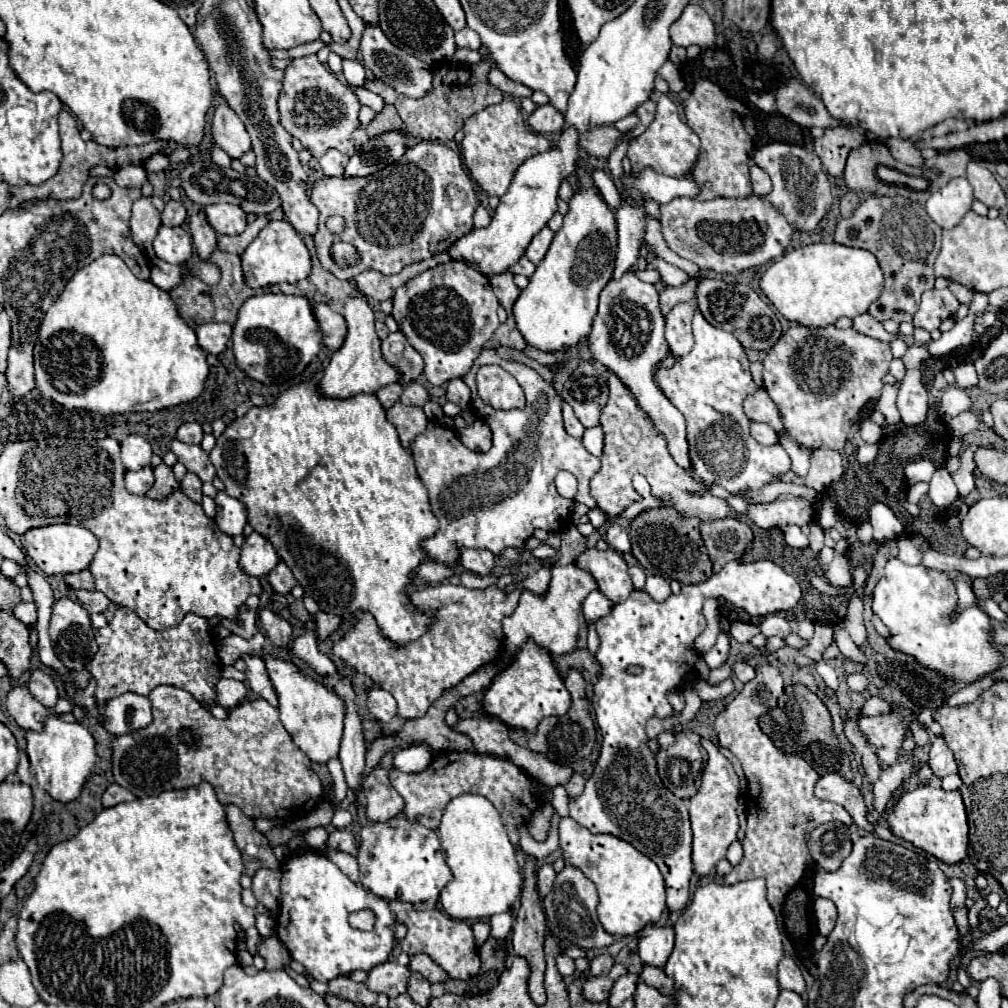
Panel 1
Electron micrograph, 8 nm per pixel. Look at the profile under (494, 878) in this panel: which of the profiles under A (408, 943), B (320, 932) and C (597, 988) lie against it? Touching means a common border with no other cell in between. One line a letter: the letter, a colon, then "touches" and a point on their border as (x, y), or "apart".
A: touches (450, 915)
B: apart
C: apart

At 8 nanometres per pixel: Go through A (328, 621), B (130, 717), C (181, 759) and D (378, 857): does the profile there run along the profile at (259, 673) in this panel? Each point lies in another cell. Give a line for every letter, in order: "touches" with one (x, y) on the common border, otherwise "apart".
A: apart
B: apart
C: touches (267, 701)
D: apart

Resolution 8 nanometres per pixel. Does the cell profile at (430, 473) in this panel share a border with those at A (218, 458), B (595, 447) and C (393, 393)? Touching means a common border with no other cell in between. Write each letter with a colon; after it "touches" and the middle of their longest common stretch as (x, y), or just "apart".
A: touches (428, 503)
B: touches (588, 451)
C: apart

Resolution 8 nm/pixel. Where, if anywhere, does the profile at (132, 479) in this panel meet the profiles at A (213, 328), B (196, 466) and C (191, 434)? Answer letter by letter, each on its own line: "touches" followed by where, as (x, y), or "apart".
A: apart
B: apart
C: apart

